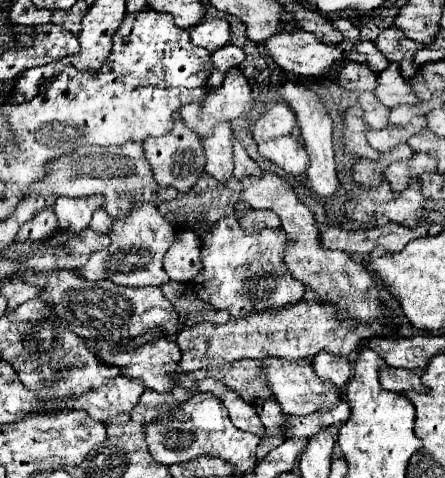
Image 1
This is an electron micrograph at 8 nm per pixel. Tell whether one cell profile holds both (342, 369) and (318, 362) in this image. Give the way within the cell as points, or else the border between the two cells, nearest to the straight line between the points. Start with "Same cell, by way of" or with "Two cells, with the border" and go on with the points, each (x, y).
Same cell, by way of (335, 367)

